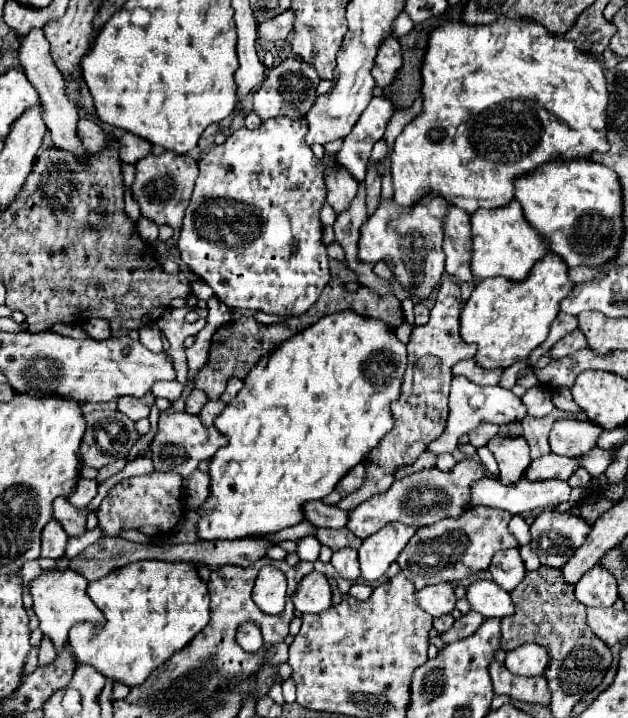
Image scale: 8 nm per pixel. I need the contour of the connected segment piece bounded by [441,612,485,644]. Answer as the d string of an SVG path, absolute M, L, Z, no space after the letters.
M469 612L469 614L461 616L459 620L455 620L455 624L451 626L451 630L445 632L445 634L441 634L441 640L443 640L445 644L451 644L451 642L455 642L455 640L461 640L461 638L473 634L473 632L481 626L483 620L485 620L485 618L483 618L481 614Z

